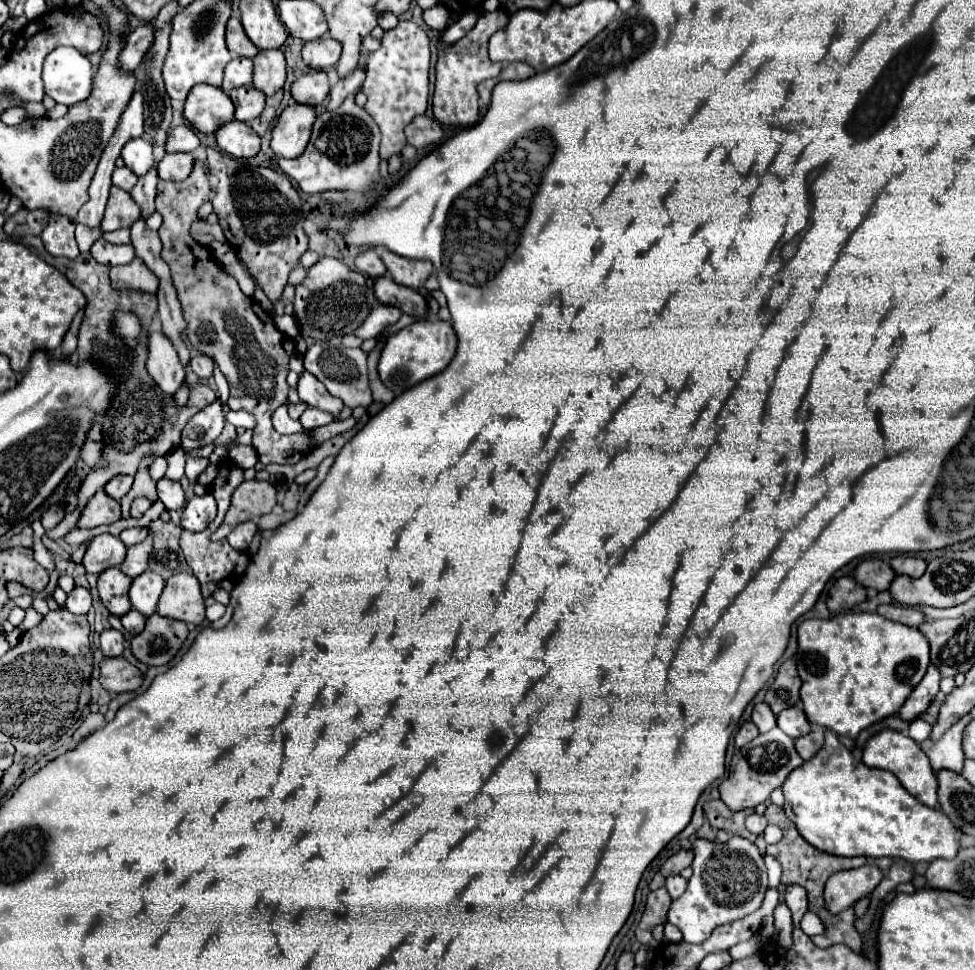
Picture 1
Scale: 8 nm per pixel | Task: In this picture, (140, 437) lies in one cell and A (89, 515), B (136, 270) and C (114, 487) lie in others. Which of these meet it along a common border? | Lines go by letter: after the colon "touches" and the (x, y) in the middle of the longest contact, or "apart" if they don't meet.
A: touches (85, 505)
B: touches (126, 289)
C: touches (115, 475)

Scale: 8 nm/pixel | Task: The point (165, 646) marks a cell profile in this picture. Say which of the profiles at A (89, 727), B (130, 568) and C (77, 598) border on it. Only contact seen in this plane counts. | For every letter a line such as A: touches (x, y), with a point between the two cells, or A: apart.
A: apart
B: apart
C: apart

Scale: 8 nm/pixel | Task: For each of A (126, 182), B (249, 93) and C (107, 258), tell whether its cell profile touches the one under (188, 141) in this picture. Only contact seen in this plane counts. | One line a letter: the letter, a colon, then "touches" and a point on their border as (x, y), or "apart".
A: apart
B: apart
C: apart

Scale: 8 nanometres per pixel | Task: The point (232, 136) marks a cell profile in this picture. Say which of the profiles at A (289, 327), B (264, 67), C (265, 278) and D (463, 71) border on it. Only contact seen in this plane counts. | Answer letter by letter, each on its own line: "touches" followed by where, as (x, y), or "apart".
A: apart
B: apart
C: touches (230, 154)
D: apart

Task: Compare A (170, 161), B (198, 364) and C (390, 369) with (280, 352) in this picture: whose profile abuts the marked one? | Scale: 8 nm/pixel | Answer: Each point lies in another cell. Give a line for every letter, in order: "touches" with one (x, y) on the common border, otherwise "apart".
A: touches (180, 180)
B: touches (207, 356)
C: apart

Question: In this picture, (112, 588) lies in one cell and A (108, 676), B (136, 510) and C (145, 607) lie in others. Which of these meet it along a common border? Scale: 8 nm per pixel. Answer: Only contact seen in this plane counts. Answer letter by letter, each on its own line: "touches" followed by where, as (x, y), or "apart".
A: apart
B: apart
C: touches (128, 594)

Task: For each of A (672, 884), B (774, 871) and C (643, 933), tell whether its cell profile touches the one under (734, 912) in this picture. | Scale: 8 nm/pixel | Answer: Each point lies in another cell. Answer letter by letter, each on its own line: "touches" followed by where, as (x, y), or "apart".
A: touches (683, 891)
B: touches (766, 871)
C: touches (668, 910)

